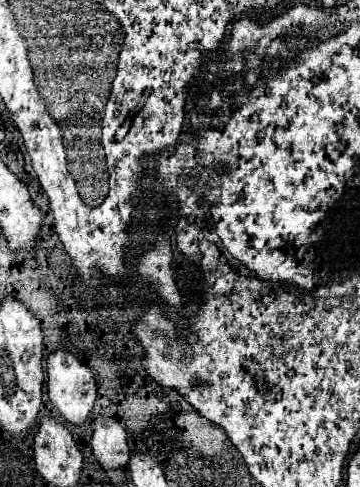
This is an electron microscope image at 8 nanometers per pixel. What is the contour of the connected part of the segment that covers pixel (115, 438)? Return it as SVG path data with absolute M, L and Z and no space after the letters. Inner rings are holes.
M97 415L93 419L91 447L93 455L97 457L103 469L123 469L129 461L129 445L125 429L113 417Z

